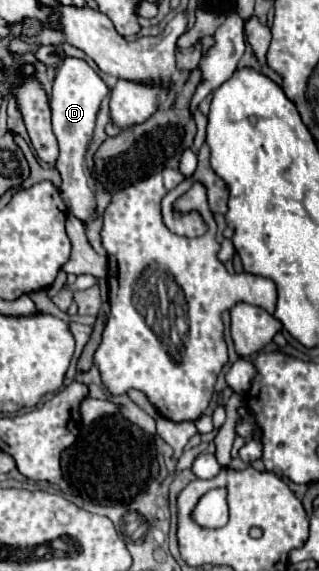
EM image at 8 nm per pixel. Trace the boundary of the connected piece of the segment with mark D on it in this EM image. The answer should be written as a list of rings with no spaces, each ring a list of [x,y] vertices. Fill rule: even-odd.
[[[65,57],[61,67],[57,69],[57,77],[53,83],[53,95],[51,95],[51,113],[53,113],[53,133],[59,141],[57,169],[63,177],[63,185],[59,187],[59,191],[61,191],[61,197],[65,201],[69,213],[75,215],[77,219],[81,219],[83,223],[91,223],[97,217],[95,193],[91,189],[91,181],[85,171],[83,157],[85,157],[87,145],[89,145],[93,129],[95,129],[95,115],[107,93],[109,93],[109,89],[105,85],[105,81],[83,59]]]

